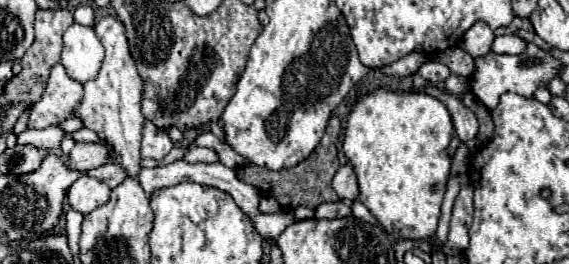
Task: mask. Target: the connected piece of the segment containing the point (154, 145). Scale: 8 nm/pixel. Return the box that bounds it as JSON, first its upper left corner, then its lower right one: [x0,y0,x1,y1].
[142,121,174,159]

